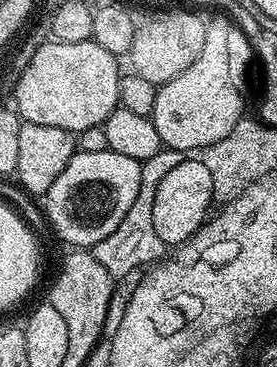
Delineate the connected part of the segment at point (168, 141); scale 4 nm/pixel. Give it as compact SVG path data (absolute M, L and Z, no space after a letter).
M206 25L205 43L191 68L183 68L179 76L157 86L151 115L155 132L159 132L162 147L201 152L206 146L223 140L242 116L241 94L233 83L233 68L229 64L229 38L223 27Z

